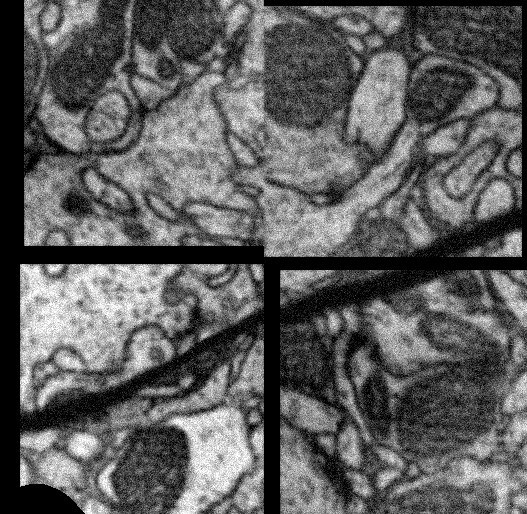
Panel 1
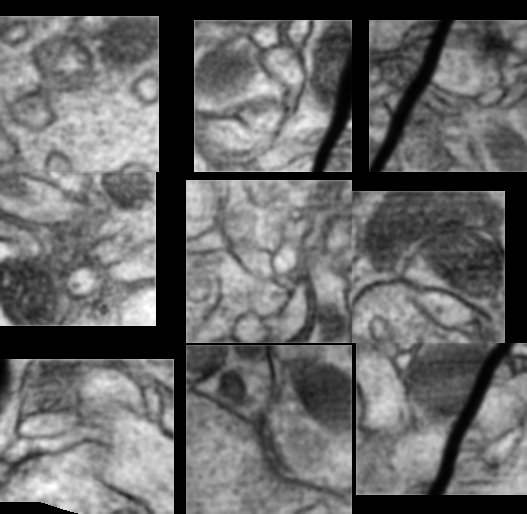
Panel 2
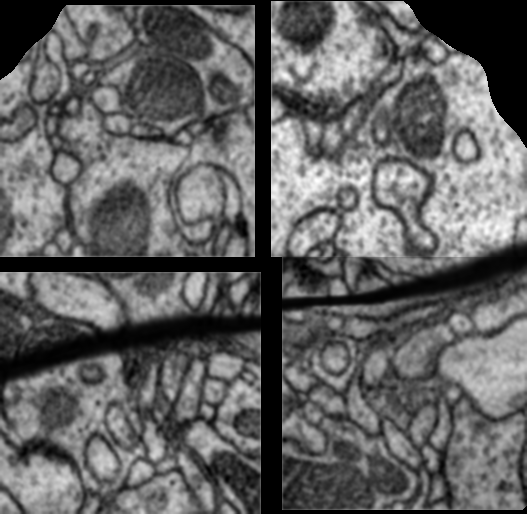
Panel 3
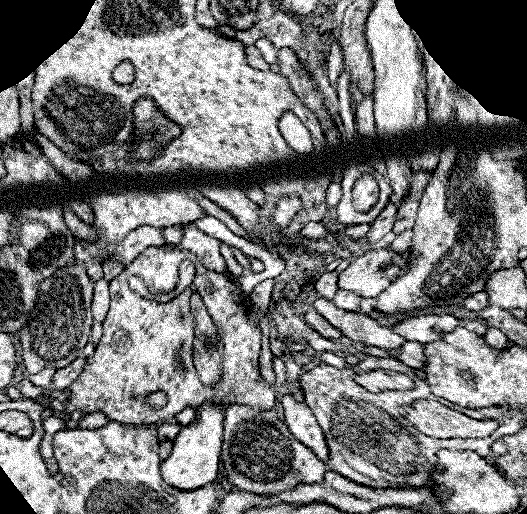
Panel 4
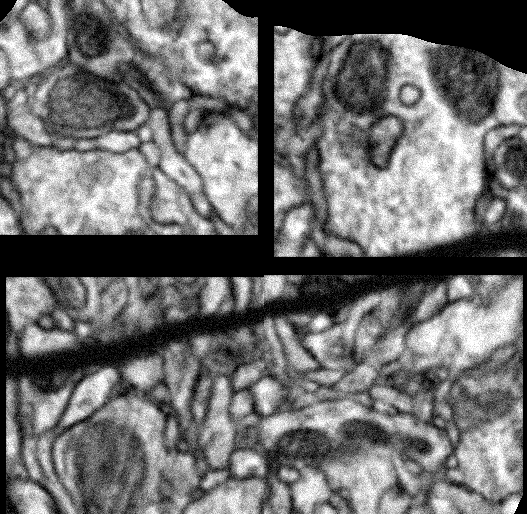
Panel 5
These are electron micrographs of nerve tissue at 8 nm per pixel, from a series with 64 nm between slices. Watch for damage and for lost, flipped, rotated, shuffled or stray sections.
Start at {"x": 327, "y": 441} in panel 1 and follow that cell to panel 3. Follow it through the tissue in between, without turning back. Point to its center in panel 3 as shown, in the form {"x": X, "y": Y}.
{"x": 433, "y": 460}

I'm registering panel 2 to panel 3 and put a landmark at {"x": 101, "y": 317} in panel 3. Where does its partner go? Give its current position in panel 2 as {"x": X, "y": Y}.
{"x": 379, "y": 405}

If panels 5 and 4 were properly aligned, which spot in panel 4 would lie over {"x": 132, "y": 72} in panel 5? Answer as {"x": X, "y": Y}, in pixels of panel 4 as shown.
{"x": 38, "y": 267}

